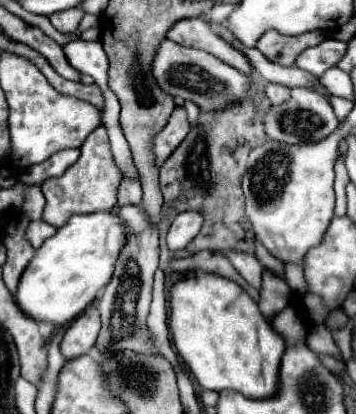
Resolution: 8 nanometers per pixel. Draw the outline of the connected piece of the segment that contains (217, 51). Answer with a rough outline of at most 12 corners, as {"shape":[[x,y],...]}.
{"shape":[[200,17],[178,21],[168,39],[208,51],[246,75],[250,59]]}

